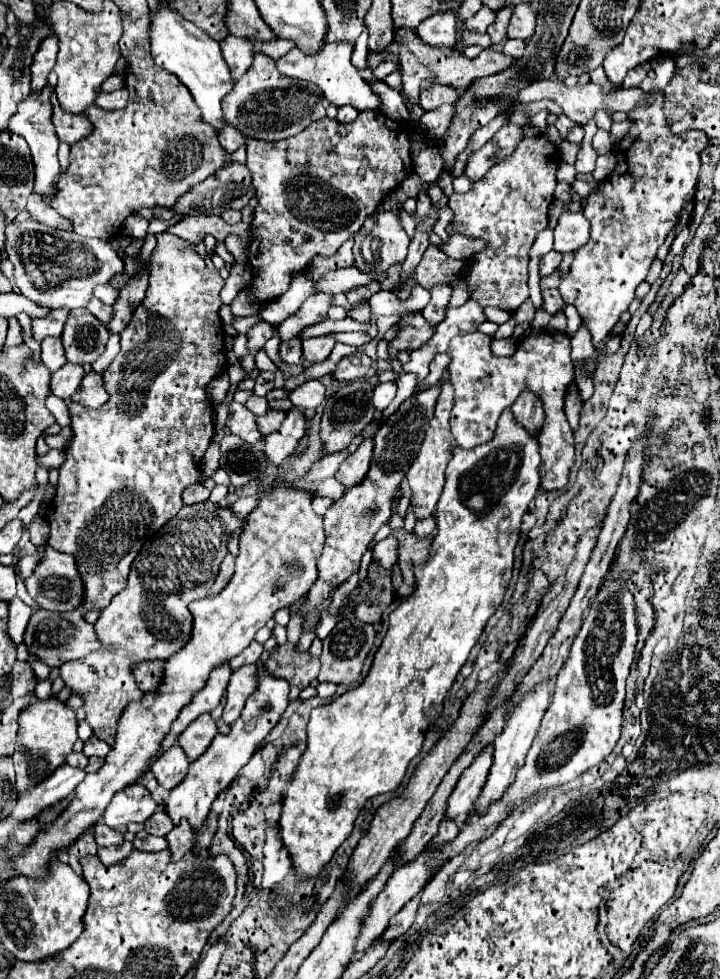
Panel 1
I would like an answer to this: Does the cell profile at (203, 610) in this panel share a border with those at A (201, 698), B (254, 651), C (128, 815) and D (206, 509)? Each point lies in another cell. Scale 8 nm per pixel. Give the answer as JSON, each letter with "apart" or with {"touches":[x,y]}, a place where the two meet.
{"A":{"touches":[190,702]},"B":{"touches":[240,652]},"C":{"touches":[115,792]},"D":{"touches":[190,627]}}

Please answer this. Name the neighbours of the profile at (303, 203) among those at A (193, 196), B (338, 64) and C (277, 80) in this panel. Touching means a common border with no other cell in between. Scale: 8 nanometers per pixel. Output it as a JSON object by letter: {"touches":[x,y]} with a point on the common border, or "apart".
{"A":{"touches":[249,179]},"B":{"touches":[369,109]},"C":{"touches":[289,136]}}

